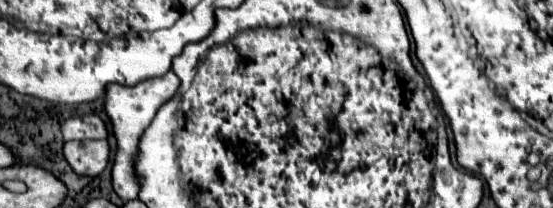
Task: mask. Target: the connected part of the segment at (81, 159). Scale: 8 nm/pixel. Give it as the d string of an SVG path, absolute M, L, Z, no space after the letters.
M70 141L64 143L64 159L78 175L96 177L108 165L108 141Z

